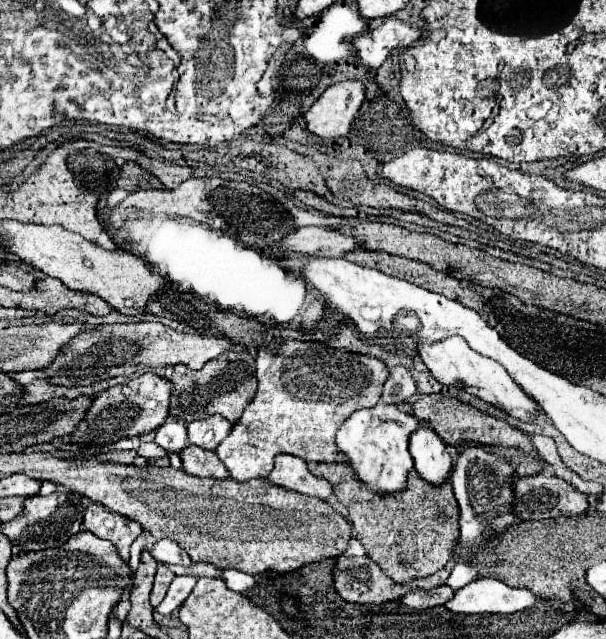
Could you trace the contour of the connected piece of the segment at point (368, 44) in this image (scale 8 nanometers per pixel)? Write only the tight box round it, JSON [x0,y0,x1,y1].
[353,17,421,69]

